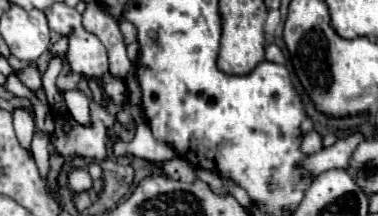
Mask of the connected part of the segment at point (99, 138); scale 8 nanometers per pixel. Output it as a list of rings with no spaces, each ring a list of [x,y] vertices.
[[[96,102],[90,104],[90,112],[92,112],[92,124],[88,128],[84,128],[84,126],[78,126],[76,122],[72,122],[70,136],[66,136],[60,130],[60,124],[56,122],[56,140],[52,142],[54,154],[50,154],[52,172],[50,172],[48,184],[56,182],[62,162],[72,156],[82,156],[82,158],[98,160],[98,162],[108,158],[106,144],[108,144],[108,136],[112,132],[114,118]]]

